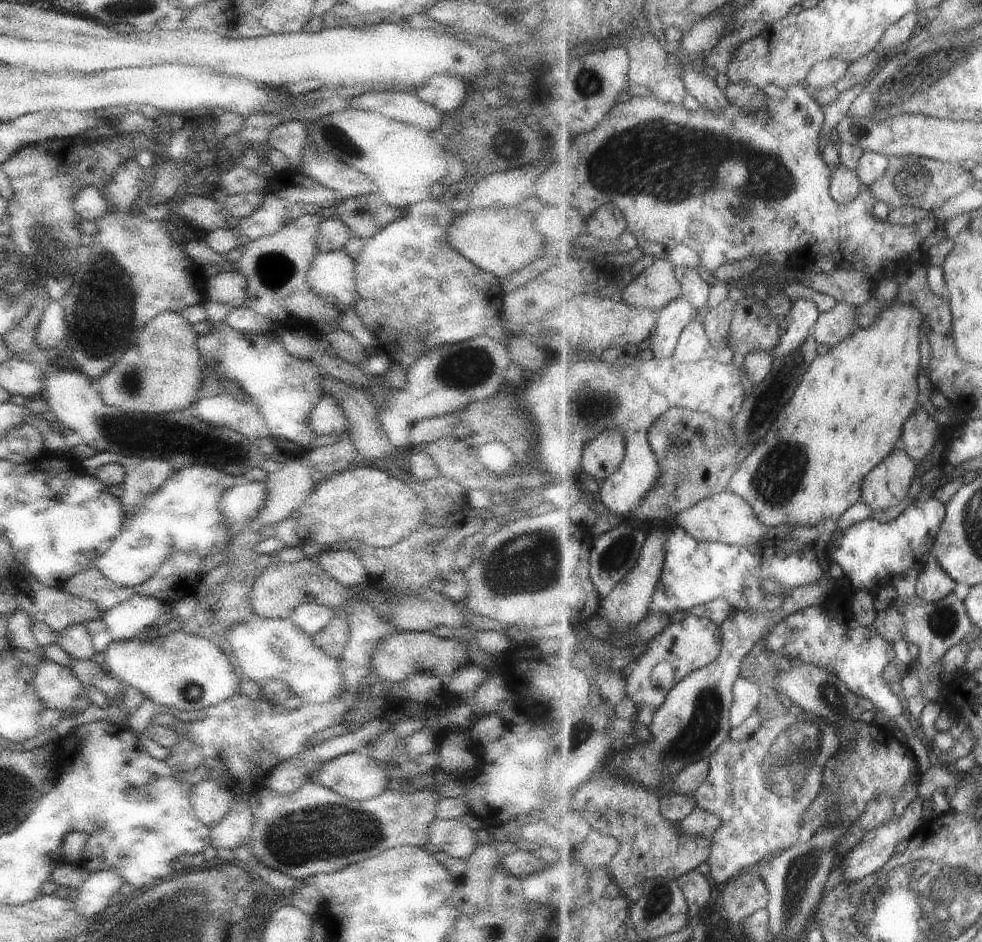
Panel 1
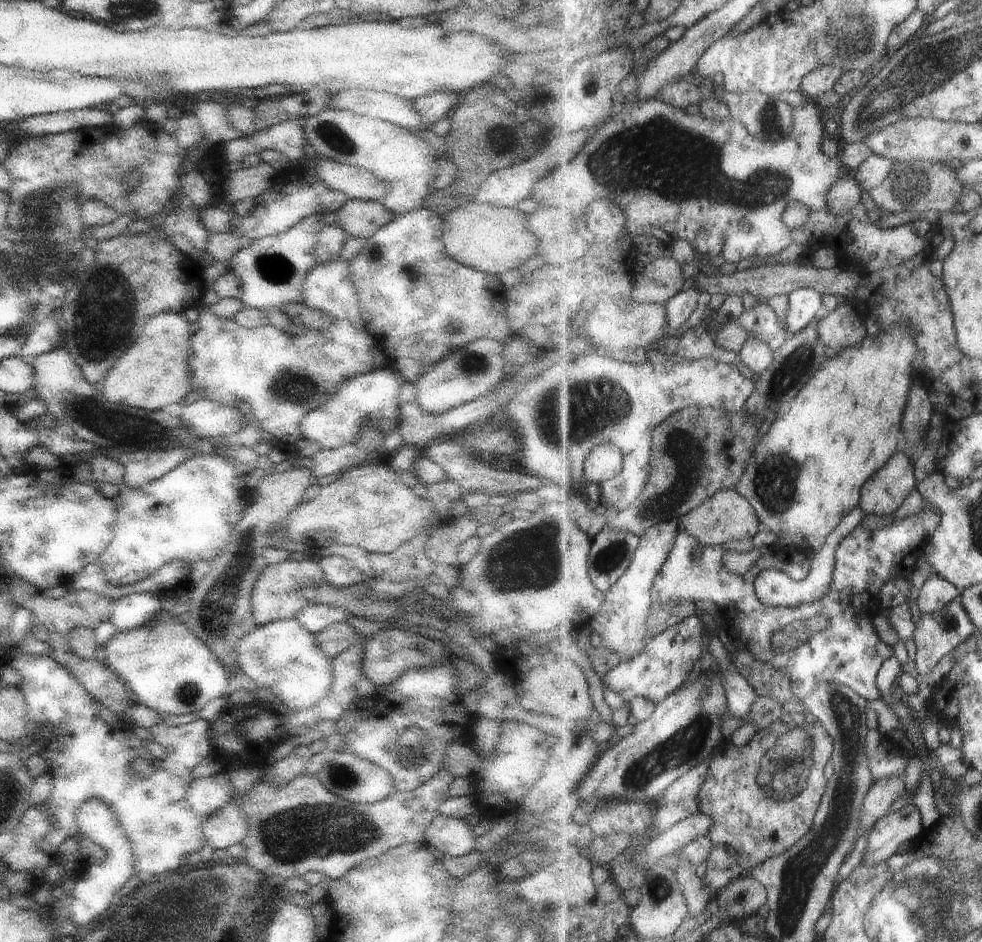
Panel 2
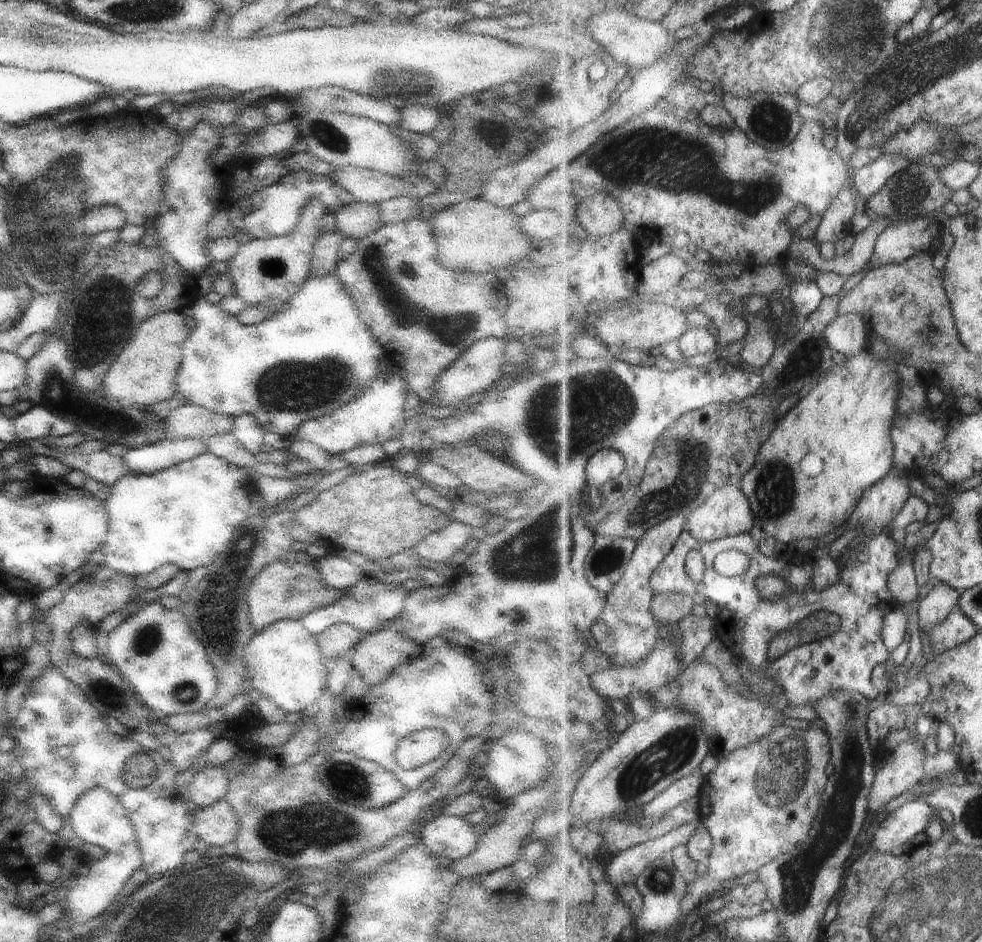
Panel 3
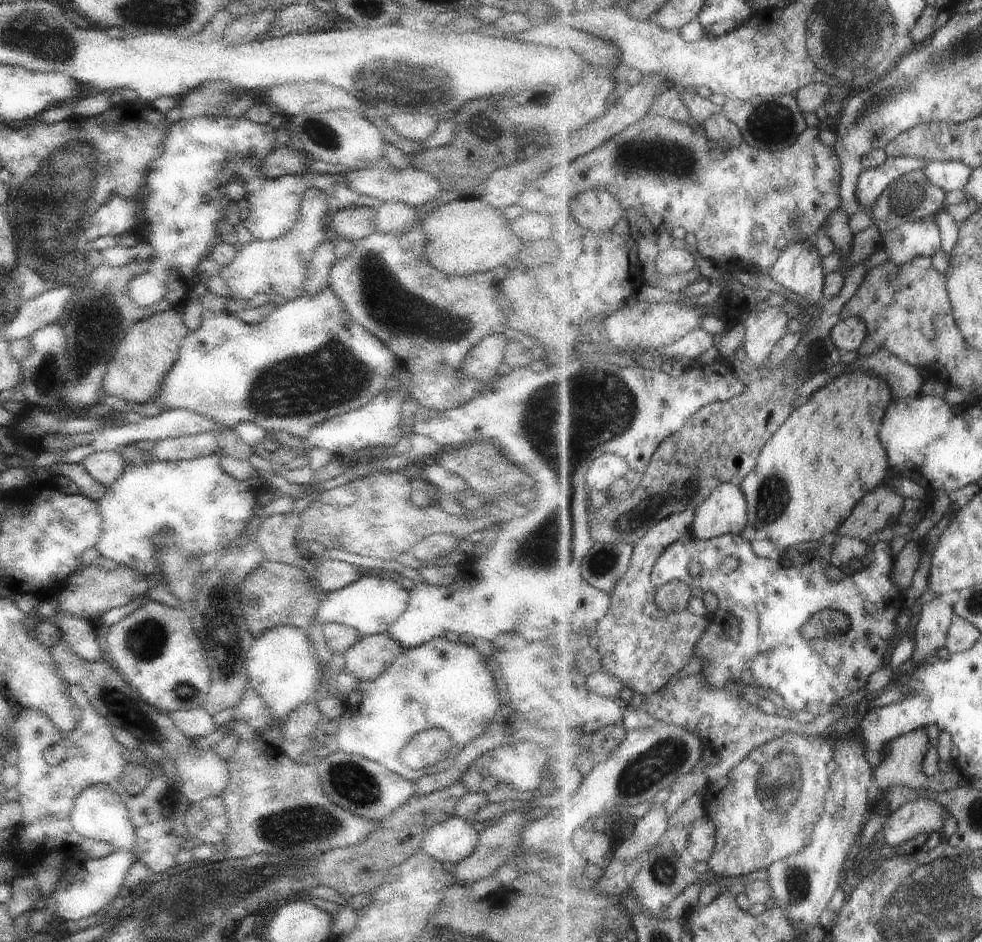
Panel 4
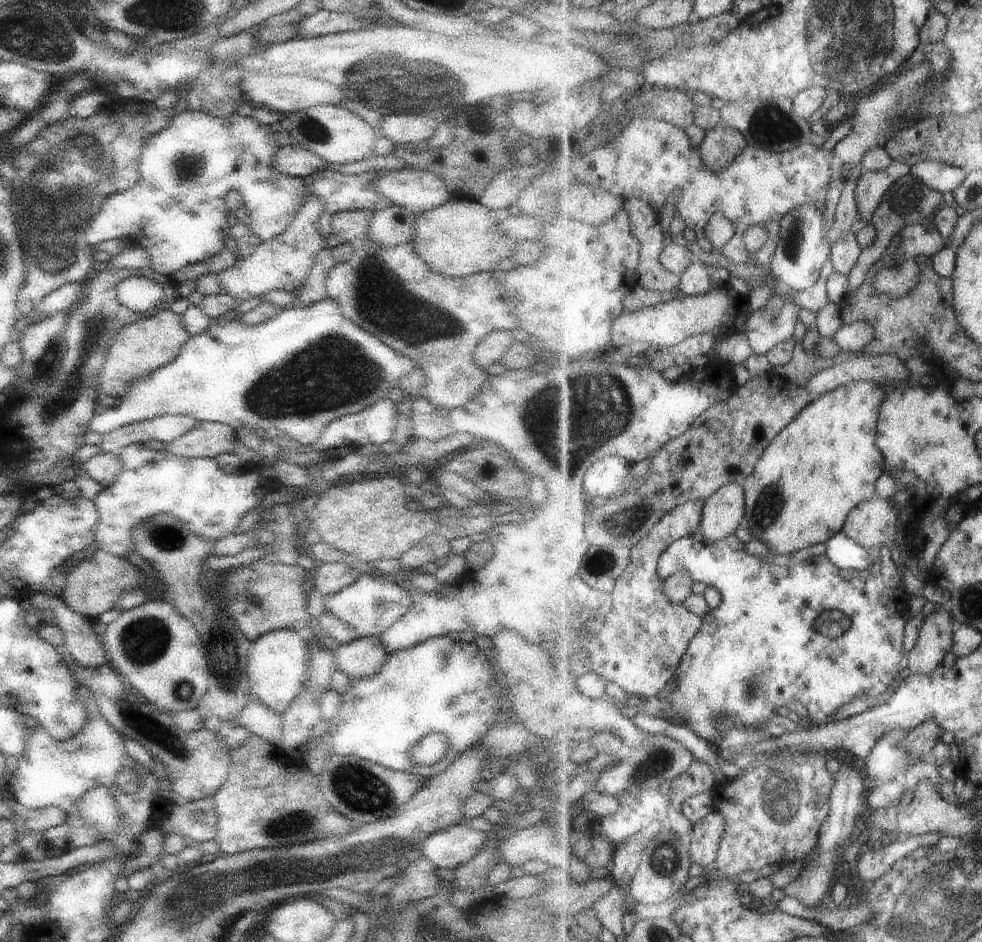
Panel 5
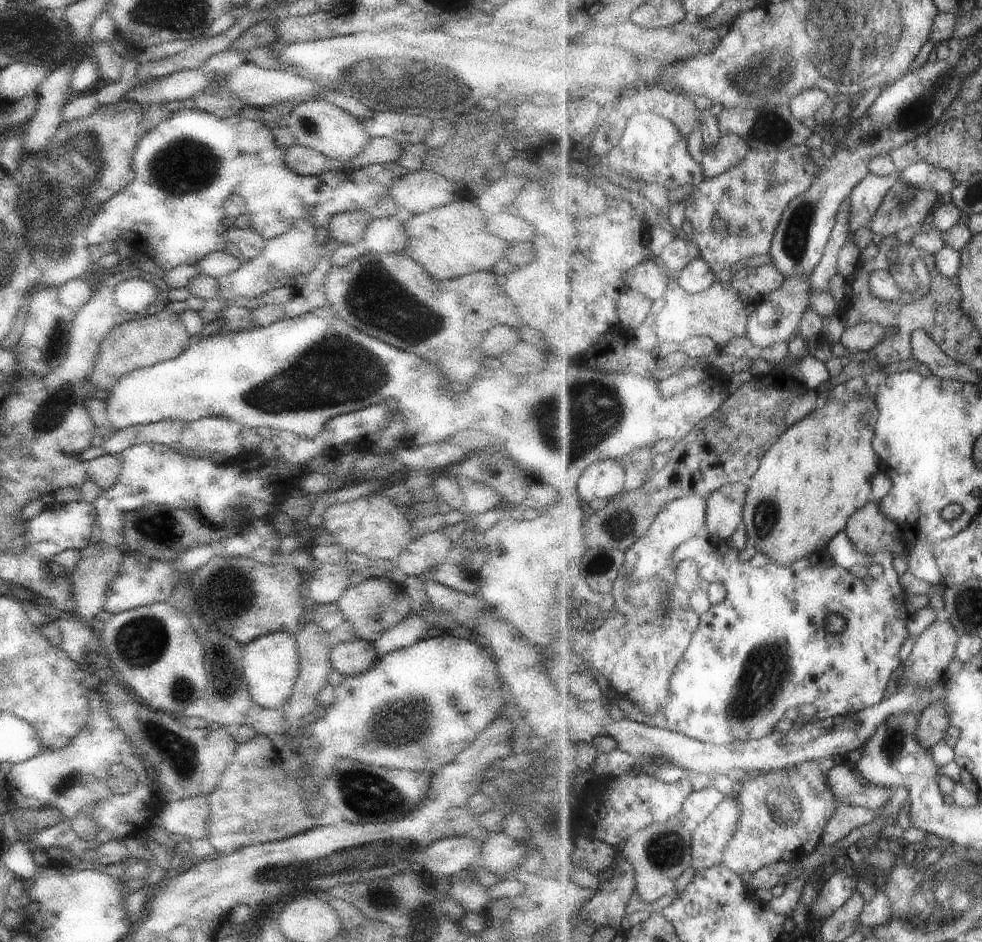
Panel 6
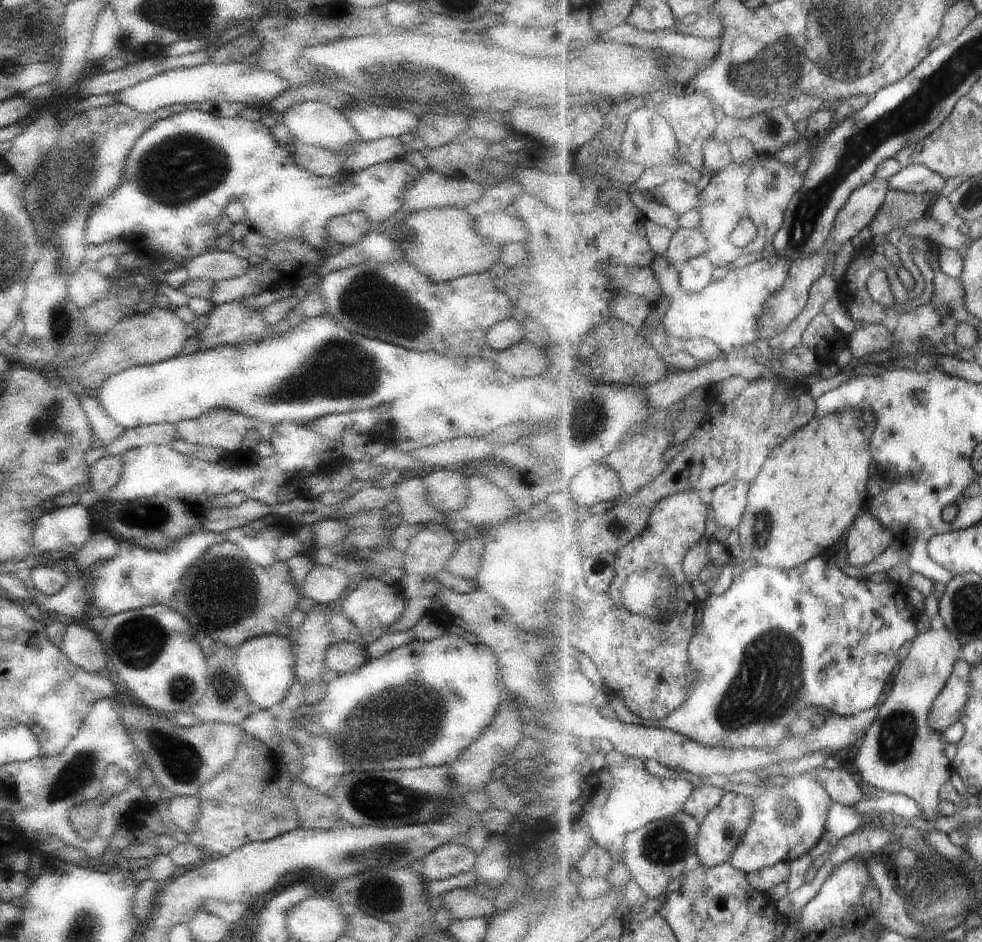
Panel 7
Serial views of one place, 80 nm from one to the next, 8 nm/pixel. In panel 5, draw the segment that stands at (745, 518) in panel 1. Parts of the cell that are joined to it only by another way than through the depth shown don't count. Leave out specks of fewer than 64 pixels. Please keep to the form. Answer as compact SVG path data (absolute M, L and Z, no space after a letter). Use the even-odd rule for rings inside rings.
M729 483L705 499L700 530L707 541L719 541L737 532L746 513L746 494L742 484Z

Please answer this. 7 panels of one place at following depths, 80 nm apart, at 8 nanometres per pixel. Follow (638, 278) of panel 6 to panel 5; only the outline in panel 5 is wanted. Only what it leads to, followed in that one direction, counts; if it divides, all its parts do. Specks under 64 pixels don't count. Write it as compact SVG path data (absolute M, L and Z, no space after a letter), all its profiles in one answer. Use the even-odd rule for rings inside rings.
M629 197L624 201L624 210L628 212L631 219L631 230L633 234L639 239L640 242L640 256L635 268L635 274L639 276L637 284L650 291L657 291L658 293L670 293L671 290L679 288L681 275L668 271L660 263L660 253L665 248L664 240L665 235L661 230L659 224L658 212L646 200L640 198Z

